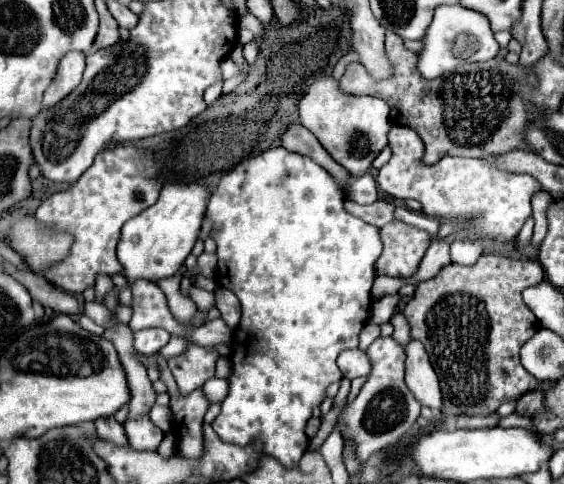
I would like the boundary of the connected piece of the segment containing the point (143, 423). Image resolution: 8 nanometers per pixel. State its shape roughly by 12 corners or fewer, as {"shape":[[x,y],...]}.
{"shape":[[146,415],[128,419],[130,447],[156,451],[164,433]]}

